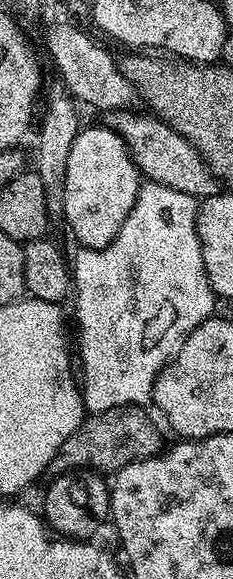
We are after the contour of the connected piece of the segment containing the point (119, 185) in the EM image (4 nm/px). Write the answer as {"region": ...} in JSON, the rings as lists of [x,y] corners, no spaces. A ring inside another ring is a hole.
{"region":[[[84,127],[69,150],[69,164],[65,174],[65,198],[62,219],[67,219],[71,232],[85,248],[104,248],[113,242],[121,230],[129,210],[137,202],[140,170],[134,164],[126,142],[113,129]]]}

